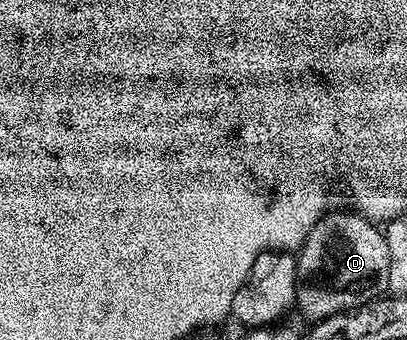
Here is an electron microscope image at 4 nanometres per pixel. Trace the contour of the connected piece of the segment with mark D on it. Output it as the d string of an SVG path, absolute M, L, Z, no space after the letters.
M349 208L341 209L323 214L296 254L299 275L310 274L306 286L304 282L295 289L296 310L314 324L373 301L389 284L385 233L364 215Z

